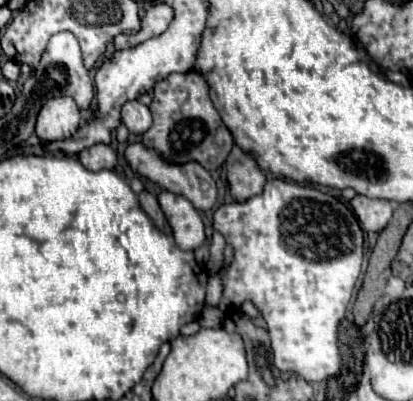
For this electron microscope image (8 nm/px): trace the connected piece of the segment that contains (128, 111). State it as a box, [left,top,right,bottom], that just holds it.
[121,100,153,134]

